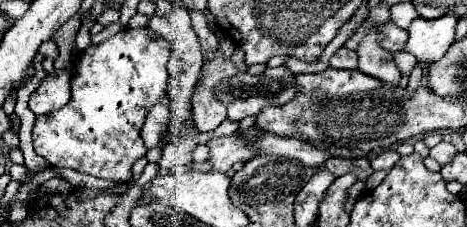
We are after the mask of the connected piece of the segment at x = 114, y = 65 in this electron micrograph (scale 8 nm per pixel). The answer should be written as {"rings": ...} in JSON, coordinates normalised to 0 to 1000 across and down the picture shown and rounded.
{"rings":[[[321,119],[304,128],[261,128],[236,172],[218,181],[210,207],[188,207],[184,233],[167,242],[167,322],[154,330],[150,383],[154,427],[133,480],[77,515],[69,577],[73,656],[86,692],[120,736],[150,736],[201,780],[236,797],[283,797],[283,727],[313,683],[313,639],[300,604],[304,551],[325,480],[360,419],[360,269],[368,251],[368,189],[338,163]]]}

